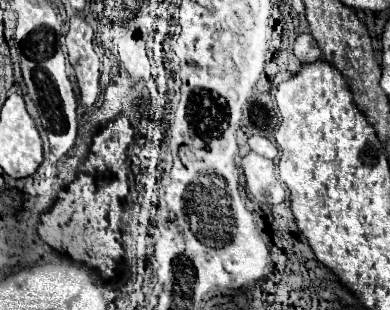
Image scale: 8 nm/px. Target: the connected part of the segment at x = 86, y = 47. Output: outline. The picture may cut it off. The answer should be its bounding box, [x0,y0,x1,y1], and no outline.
[66,18,102,106]

